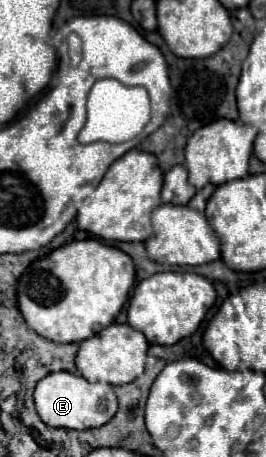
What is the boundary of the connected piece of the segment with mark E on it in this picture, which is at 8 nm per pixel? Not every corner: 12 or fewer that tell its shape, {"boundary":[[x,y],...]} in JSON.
{"boundary":[[58,371],[34,403],[48,427],[94,429],[118,411],[110,383]]}

